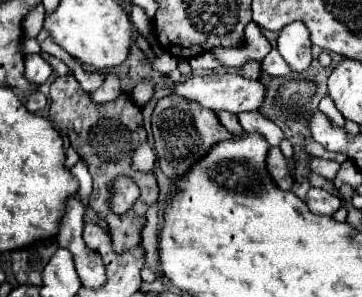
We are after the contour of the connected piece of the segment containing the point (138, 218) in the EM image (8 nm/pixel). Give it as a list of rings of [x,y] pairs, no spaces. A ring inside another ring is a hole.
[[[73,73],[65,77],[57,77],[51,83],[49,97],[53,101],[49,107],[49,119],[59,129],[59,133],[69,139],[71,147],[79,153],[81,161],[89,167],[89,173],[93,177],[93,193],[91,193],[89,205],[107,223],[111,239],[113,239],[113,249],[117,253],[123,253],[123,251],[129,251],[131,247],[137,247],[141,241],[141,229],[145,225],[145,213],[153,203],[159,201],[159,185],[157,185],[155,175],[141,173],[131,165],[133,151],[147,141],[141,109],[135,105],[135,101],[127,93],[121,93],[117,101],[113,103],[93,103],[89,95],[81,89]],[[119,173],[129,175],[141,189],[141,195],[135,205],[135,215],[113,215],[109,207],[105,205],[109,199],[107,183]]]

